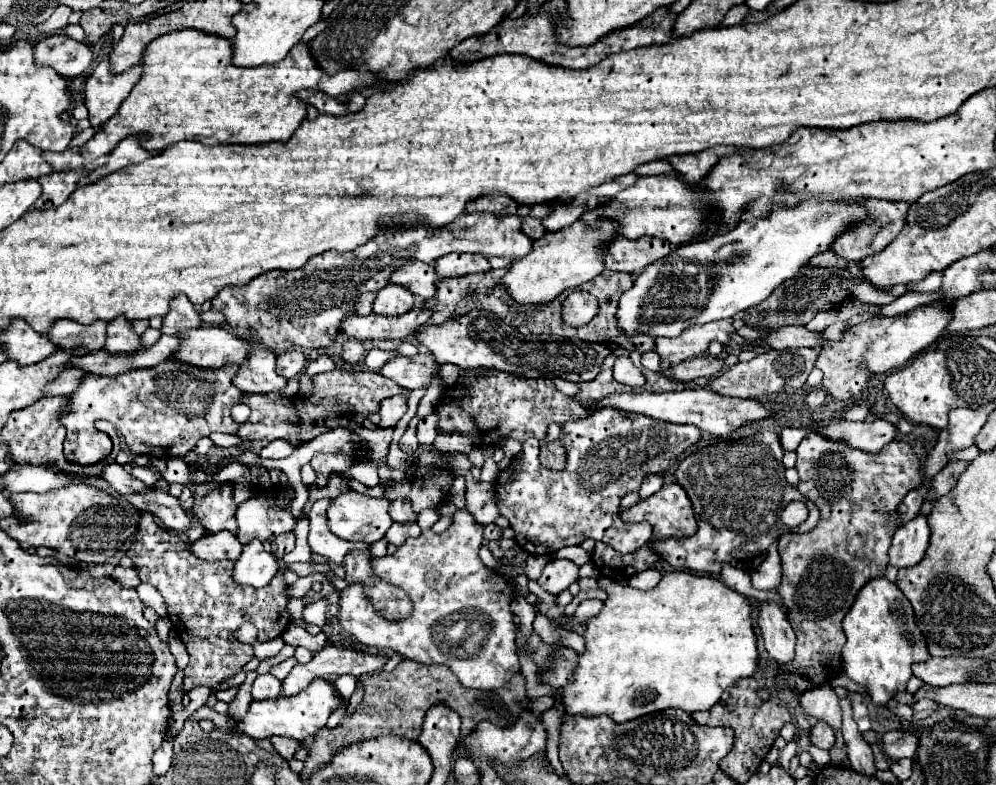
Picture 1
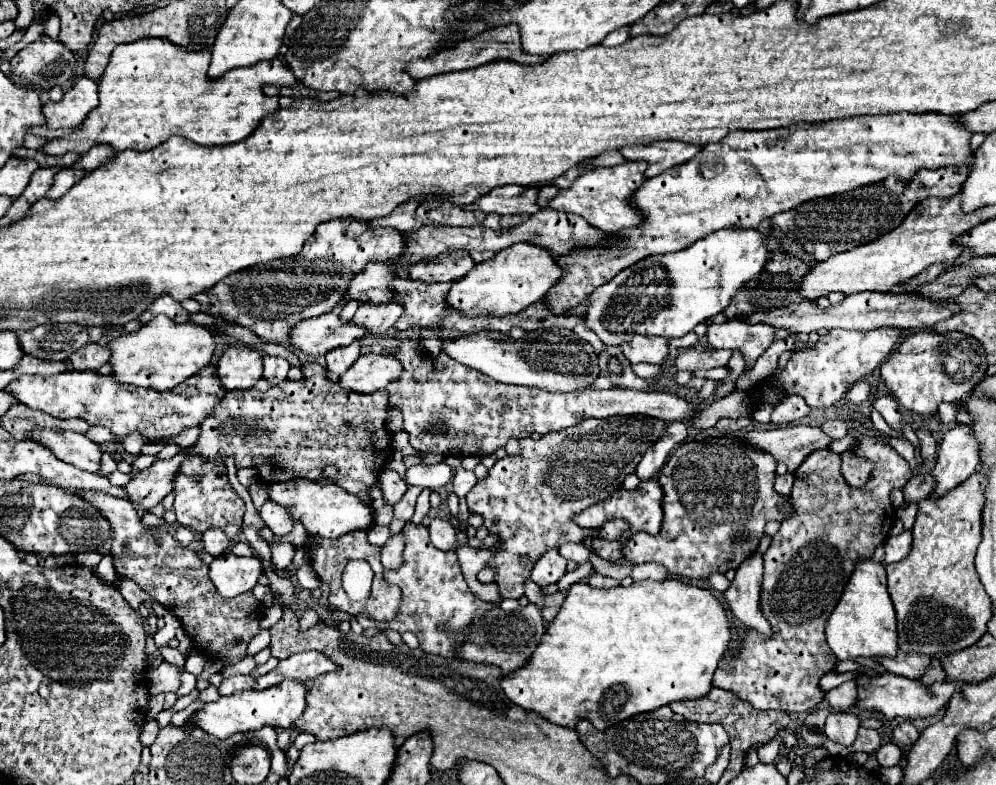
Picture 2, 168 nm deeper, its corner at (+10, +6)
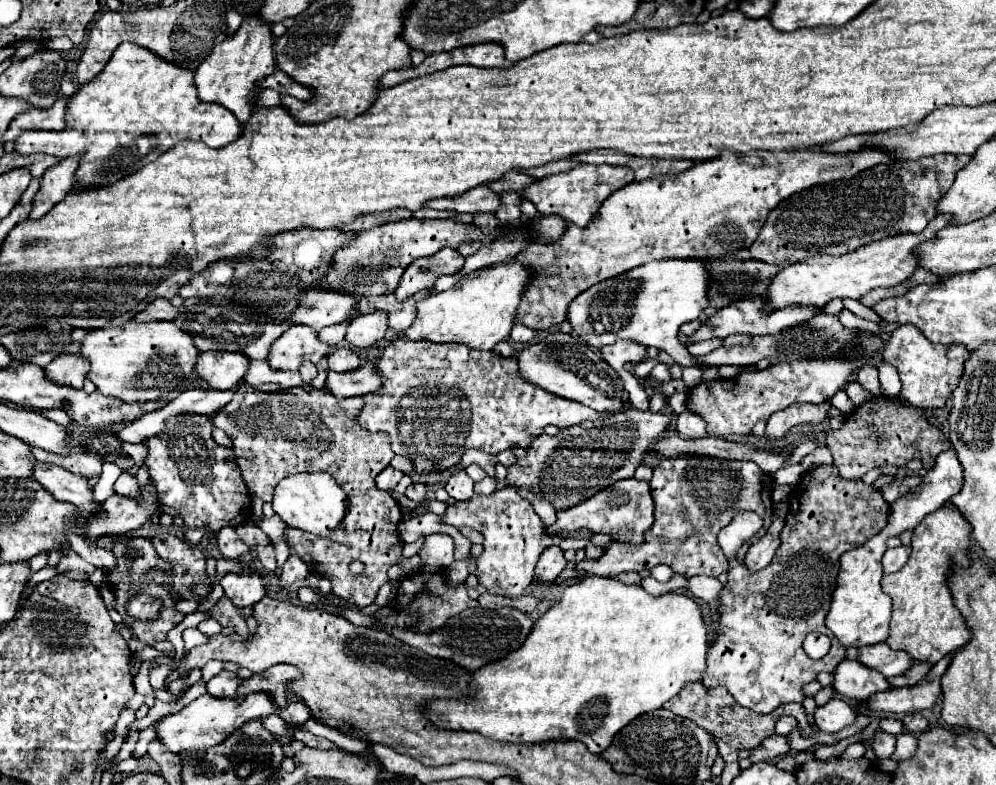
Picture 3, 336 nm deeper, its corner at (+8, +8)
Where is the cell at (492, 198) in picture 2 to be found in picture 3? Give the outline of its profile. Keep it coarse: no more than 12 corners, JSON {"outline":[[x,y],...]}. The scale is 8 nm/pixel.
{"outline":[[488,186],[460,196],[430,200],[436,210],[472,212],[498,210],[500,196]]}

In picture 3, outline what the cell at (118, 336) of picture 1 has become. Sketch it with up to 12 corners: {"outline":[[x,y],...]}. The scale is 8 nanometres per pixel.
{"outline":[[60,354],[44,370],[52,382],[82,388],[86,360]]}

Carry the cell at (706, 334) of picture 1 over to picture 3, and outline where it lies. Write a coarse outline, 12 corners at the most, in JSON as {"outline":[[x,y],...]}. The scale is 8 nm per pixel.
{"outline":[[618,340],[602,348],[602,358],[622,370],[626,362],[648,358],[648,348],[638,342]]}

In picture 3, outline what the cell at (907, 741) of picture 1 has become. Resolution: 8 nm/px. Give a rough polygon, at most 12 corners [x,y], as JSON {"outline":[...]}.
{"outline":[[922,714],[902,716],[904,730],[922,734],[928,720]]}

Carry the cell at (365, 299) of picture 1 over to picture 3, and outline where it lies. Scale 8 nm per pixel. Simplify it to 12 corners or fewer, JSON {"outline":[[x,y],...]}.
{"outline":[[348,322],[320,330],[320,340],[332,346],[344,340]]}

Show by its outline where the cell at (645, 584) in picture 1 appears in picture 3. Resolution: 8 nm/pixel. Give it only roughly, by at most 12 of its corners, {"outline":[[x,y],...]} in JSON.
{"outline":[[658,564],[650,576],[658,582],[668,582],[674,576],[672,568]]}

